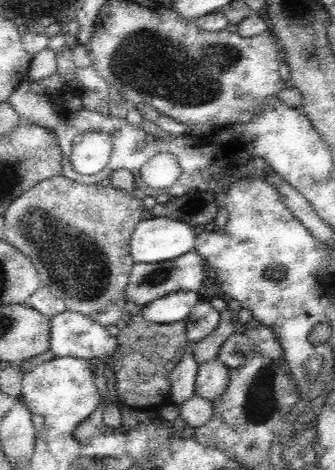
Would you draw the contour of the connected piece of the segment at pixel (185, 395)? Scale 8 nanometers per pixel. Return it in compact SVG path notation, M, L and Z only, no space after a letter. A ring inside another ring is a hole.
M187 353L169 372L170 395L176 406L194 397L198 368L195 357Z

